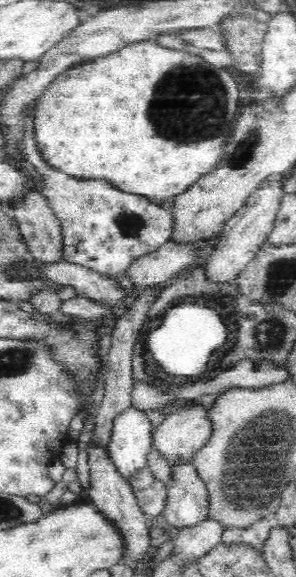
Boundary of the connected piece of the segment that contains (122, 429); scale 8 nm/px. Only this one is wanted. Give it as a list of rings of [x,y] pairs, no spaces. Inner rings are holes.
[[[132,404],[112,418],[108,452],[123,477],[146,466],[153,428],[147,414]]]

